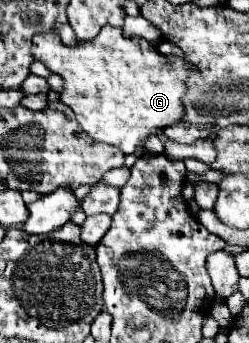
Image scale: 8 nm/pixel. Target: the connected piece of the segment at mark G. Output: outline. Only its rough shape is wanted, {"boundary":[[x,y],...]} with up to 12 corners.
{"boundary":[[104,26],[32,54],[84,132],[124,154],[180,122],[196,66]]}

